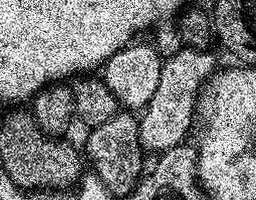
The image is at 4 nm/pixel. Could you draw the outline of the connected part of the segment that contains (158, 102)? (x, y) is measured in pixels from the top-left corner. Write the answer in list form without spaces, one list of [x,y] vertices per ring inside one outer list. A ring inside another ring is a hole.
[[[181,47],[172,57],[160,65],[158,90],[154,98],[138,116],[140,121],[140,145],[145,153],[159,154],[174,146],[185,143],[194,128],[194,119],[198,114],[200,91],[204,89],[211,76],[217,71],[216,56],[212,50]],[[192,128],[192,129],[191,129]],[[188,131],[189,136],[188,136]]]

